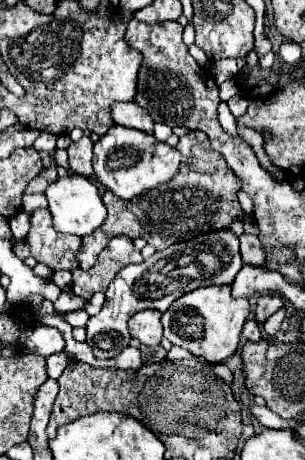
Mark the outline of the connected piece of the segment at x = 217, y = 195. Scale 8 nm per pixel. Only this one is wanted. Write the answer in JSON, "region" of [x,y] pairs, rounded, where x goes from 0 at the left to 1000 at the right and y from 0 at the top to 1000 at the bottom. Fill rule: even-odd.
{"region":[[[620,285],[587,302],[574,324],[593,333],[593,363],[561,398],[528,398],[521,407],[423,437],[377,428],[364,415],[331,424],[351,450],[351,476],[325,502],[272,515],[272,537],[259,546],[259,576],[272,589],[305,580],[318,554],[377,511],[416,511],[430,520],[469,515],[515,546],[534,546],[567,528],[626,524],[652,511],[731,502],[764,489],[790,463],[777,437],[790,389],[777,389],[777,380],[744,363],[731,337],[711,337],[711,328],[692,324],[692,311],[666,285]]]}

